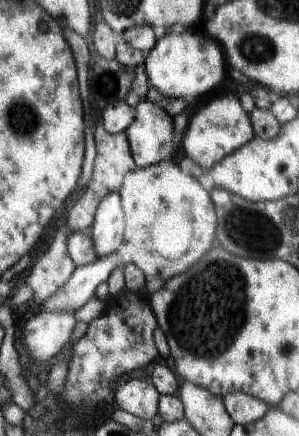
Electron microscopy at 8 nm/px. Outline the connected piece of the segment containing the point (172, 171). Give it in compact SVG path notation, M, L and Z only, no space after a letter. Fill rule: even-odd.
M171 160L126 173L118 193L124 215L123 243L117 250L122 263L135 264L145 276L167 281L210 250L217 229L210 193Z

